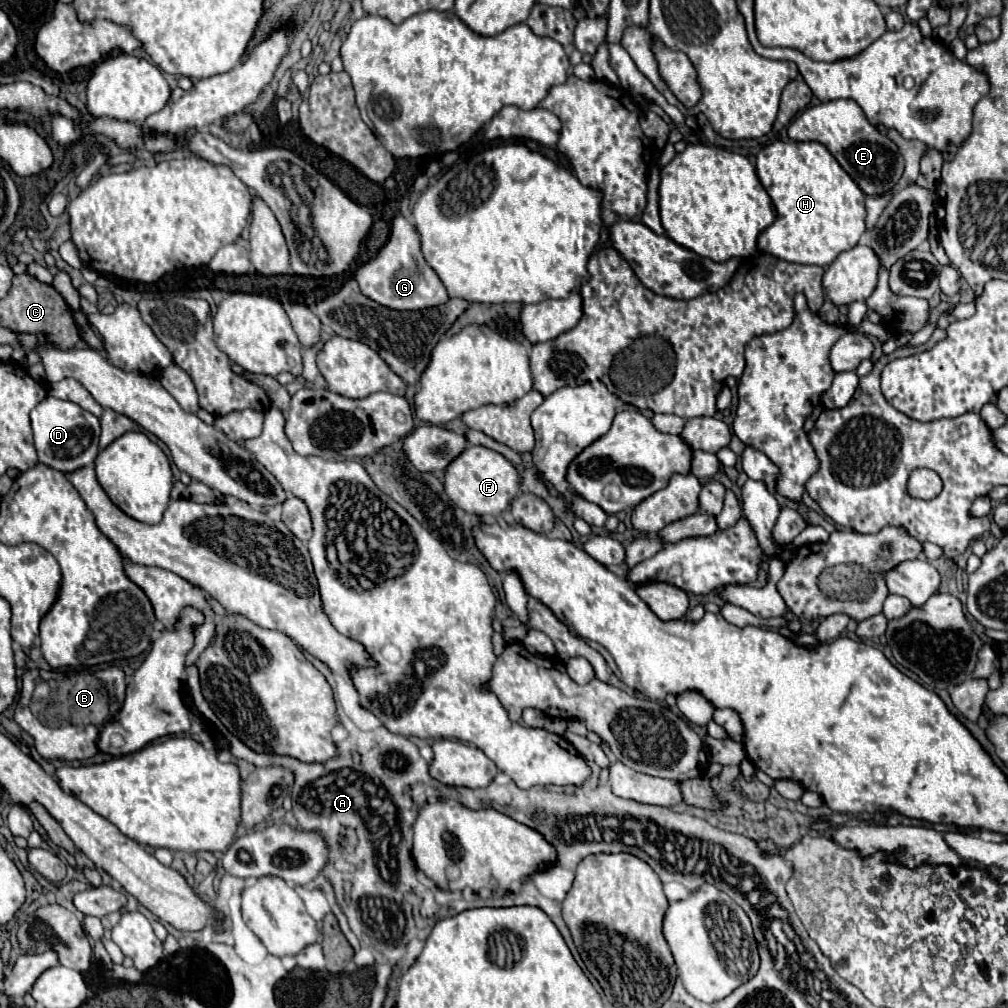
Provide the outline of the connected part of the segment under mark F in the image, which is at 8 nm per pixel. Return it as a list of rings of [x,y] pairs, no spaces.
[[[467,445],[465,451],[455,457],[445,469],[445,493],[457,507],[475,515],[499,517],[503,509],[509,507],[511,499],[519,491],[519,477],[515,467],[497,451],[479,445]]]

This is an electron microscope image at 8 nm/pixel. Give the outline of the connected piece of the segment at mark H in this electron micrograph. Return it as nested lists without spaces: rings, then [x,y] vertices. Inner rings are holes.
[[[775,141],[767,145],[757,155],[757,175],[773,199],[777,219],[769,225],[757,239],[761,251],[777,255],[789,263],[799,265],[829,265],[841,251],[847,251],[859,243],[859,237],[867,231],[865,227],[865,193],[851,179],[851,175],[837,163],[837,159],[829,153],[829,149],[817,141],[799,143],[799,141]]]

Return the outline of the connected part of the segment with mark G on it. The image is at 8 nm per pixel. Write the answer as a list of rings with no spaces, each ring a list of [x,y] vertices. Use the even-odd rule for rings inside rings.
[[[401,215],[393,219],[391,237],[387,245],[379,251],[375,259],[365,263],[357,273],[355,279],[359,283],[359,289],[365,297],[373,299],[375,303],[395,309],[395,311],[423,311],[429,307],[445,305],[449,301],[449,295],[439,281],[437,273],[425,263],[419,247],[419,235],[415,227]]]

